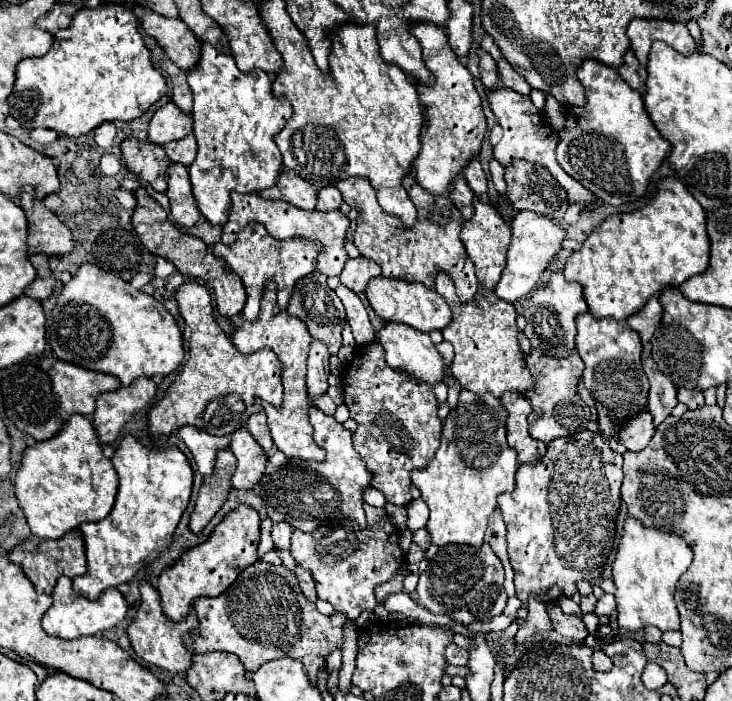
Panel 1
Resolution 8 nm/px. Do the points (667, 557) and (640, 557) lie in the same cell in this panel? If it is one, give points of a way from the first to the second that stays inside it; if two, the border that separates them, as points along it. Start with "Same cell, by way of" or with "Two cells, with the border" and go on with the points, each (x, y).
Same cell, by way of (661, 544)

